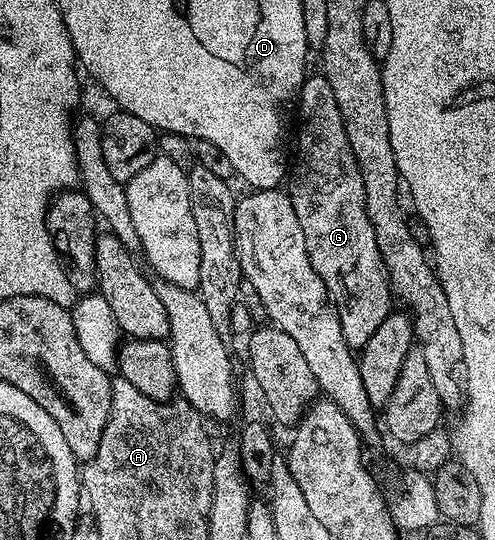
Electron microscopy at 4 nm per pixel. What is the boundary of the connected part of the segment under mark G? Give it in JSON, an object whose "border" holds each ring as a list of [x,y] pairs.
{"border":[[[307,75],[302,87],[298,89],[297,104],[298,120],[302,125],[298,128],[298,161],[295,164],[293,161],[292,171],[288,176],[288,184],[291,184],[288,195],[296,218],[300,218],[300,228],[304,230],[309,260],[329,290],[331,303],[340,318],[345,341],[351,348],[360,350],[392,311],[394,299],[389,276],[386,267],[383,266],[383,259],[380,258],[379,247],[376,246],[375,230],[368,222],[364,182],[360,178],[352,146],[348,146],[348,134],[344,130],[340,106],[336,106],[336,94],[332,94],[332,86],[326,81],[325,76]]]}

